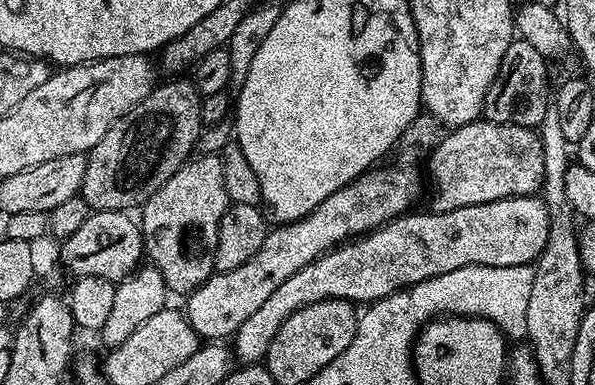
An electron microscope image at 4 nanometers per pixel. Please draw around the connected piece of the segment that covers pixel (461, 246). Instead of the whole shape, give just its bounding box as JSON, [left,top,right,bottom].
[233,196,550,364]

